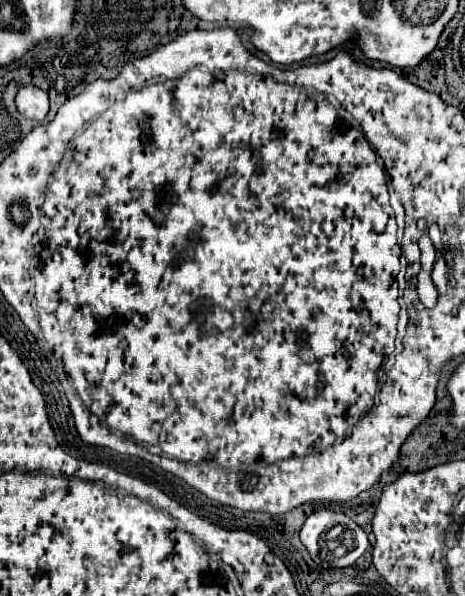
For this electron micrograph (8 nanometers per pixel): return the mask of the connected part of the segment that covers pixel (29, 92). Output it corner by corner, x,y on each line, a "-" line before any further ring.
24,86
16,94
18,112
30,120
42,122
48,116
48,96
36,86

